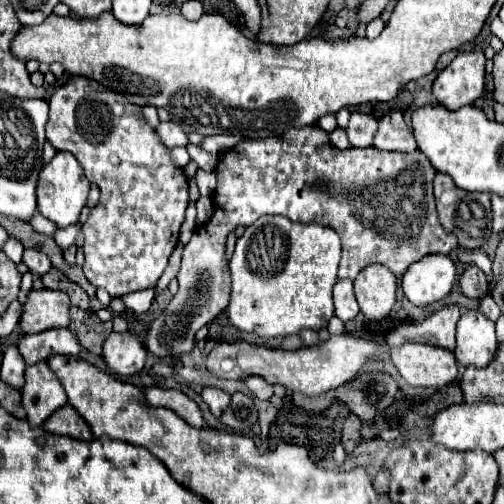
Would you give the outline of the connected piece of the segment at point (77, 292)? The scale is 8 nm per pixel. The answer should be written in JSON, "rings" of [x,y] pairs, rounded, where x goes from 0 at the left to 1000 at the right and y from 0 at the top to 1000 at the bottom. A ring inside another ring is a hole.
{"rings":[[[143,565],[139,573],[131,573],[131,581],[139,585],[139,601],[143,605],[151,605],[159,613],[179,613],[179,593],[155,565]]]}

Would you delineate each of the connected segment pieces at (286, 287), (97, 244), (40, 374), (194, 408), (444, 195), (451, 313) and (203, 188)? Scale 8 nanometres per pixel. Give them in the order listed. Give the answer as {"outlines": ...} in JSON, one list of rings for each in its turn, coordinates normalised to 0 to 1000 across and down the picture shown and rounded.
{"outlines":[[[[524,427],[468,478],[464,506],[456,514],[460,581],[448,609],[456,641],[488,661],[512,661],[516,669],[567,669],[595,653],[639,653],[663,625],[659,569],[667,562],[667,538],[675,518],[675,474],[655,450],[631,442],[595,446],[556,427]]],[[[135,149],[119,173],[99,188],[99,236],[91,248],[91,272],[115,300],[139,300],[167,335],[179,363],[190,363],[202,379],[194,411],[167,442],[167,546],[187,569],[206,569],[222,589],[238,589],[258,577],[302,573],[325,542],[337,502],[353,482],[357,446],[373,411],[373,359],[365,339],[337,319],[337,300],[317,284],[317,272],[294,252],[282,216],[254,204],[254,196],[214,173],[171,157]]],[[[75,716],[52,732],[44,804],[52,812],[52,835],[60,847],[79,847],[111,812],[131,804],[123,760],[99,736],[91,716]]],[[[290,768],[286,772],[286,792],[294,796],[298,808],[341,812],[353,827],[361,827],[381,847],[409,847],[393,804],[377,788],[369,788],[361,776],[353,776],[353,772]]],[[[869,343],[861,351],[861,391],[865,391],[865,415],[869,415],[869,435],[881,458],[901,462],[909,470],[909,482],[917,494],[940,498],[948,494],[972,466],[972,387],[964,383],[933,383],[921,375],[909,375],[893,347]]],[[[885,605],[881,613],[857,621],[833,641],[802,641],[786,649],[766,677],[782,688],[798,681],[845,681],[865,688],[901,692],[905,685],[905,641],[913,637],[917,613],[909,605]]],[[[389,335],[389,367],[397,375],[397,387],[401,391],[417,391],[425,371],[429,371],[429,355],[425,355],[425,343],[413,343],[405,335]]]]}

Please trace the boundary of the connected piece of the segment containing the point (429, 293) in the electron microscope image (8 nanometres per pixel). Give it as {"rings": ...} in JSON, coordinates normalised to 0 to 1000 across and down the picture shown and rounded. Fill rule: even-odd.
{"rings":[[[845,506],[798,546],[798,573],[813,601],[841,609],[881,593],[909,554],[909,530],[889,506]]]}

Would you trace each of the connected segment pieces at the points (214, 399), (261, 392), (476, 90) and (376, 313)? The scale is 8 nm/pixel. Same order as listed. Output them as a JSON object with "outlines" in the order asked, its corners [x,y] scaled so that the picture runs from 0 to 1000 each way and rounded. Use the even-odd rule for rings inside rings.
{"outlines":[[[[405,768],[401,772],[401,796],[417,808],[417,819],[425,827],[437,827],[444,819],[444,812],[456,804],[456,780],[429,772],[429,768]]],[[[488,744],[480,756],[504,788],[512,788],[520,796],[532,796],[540,788],[540,764],[532,756],[524,756],[516,744]]],[[[956,101],[909,105],[909,113],[861,157],[861,196],[889,220],[937,208],[960,181],[960,125],[964,113]]],[[[730,526],[702,554],[702,577],[714,617],[730,637],[762,633],[786,601],[790,554],[770,538],[770,530]]]]}

